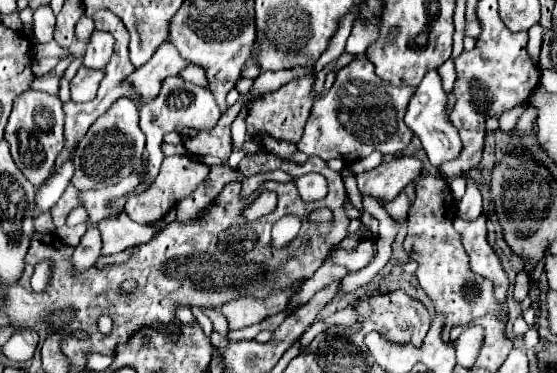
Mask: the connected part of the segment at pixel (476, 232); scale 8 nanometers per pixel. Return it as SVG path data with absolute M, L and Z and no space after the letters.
M480 216L472 222L456 218L454 228L460 232L462 246L470 256L470 270L482 278L492 280L496 300L502 306L502 310L508 312L508 298L506 298L508 278L500 266L498 256L486 242L486 216Z

